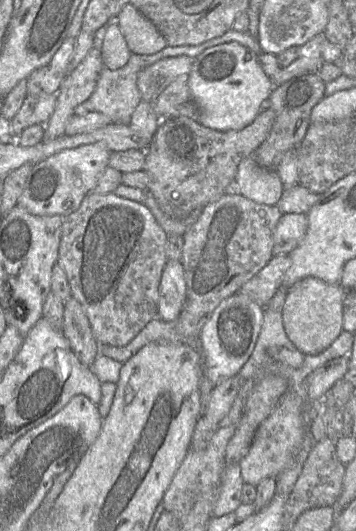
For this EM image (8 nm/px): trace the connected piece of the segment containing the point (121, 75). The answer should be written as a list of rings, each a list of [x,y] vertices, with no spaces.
[[[233,29],[228,30],[223,35],[219,37],[215,37],[208,41],[205,41],[199,45],[193,46],[166,46],[162,50],[149,55],[143,54],[131,54],[128,62],[121,68],[110,70],[107,67],[103,67],[99,79],[97,81],[97,85],[91,94],[91,96],[79,104],[75,109],[74,113],[76,115],[84,115],[89,112],[99,112],[106,116],[108,116],[113,123],[128,125],[131,122],[131,116],[135,111],[138,103],[142,100],[140,92],[137,87],[137,77],[138,74],[147,66],[152,65],[153,63],[164,59],[166,57],[171,56],[189,56],[189,57],[197,57],[204,50],[214,47],[220,44],[228,43],[228,42],[238,42],[254,53],[261,54],[263,51],[260,47],[258,38],[255,38],[249,34],[249,32],[238,32]]]

